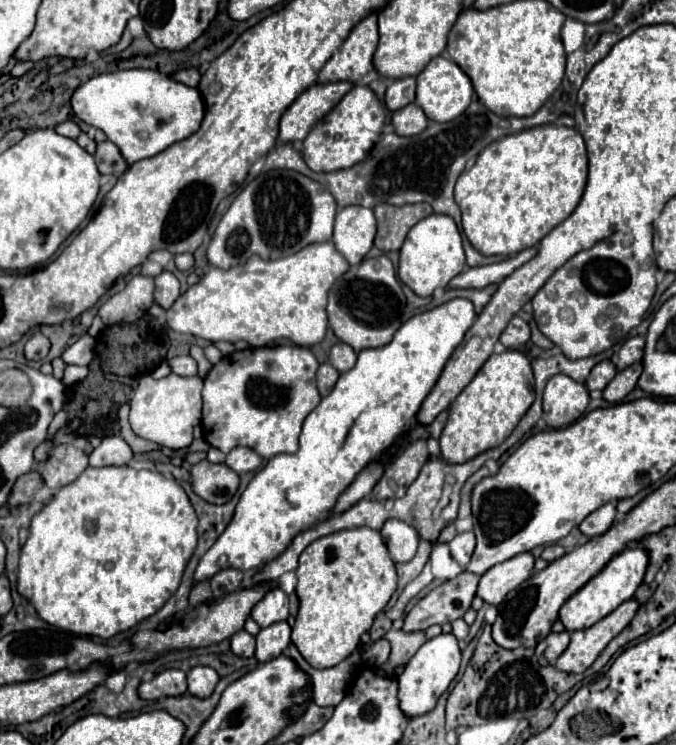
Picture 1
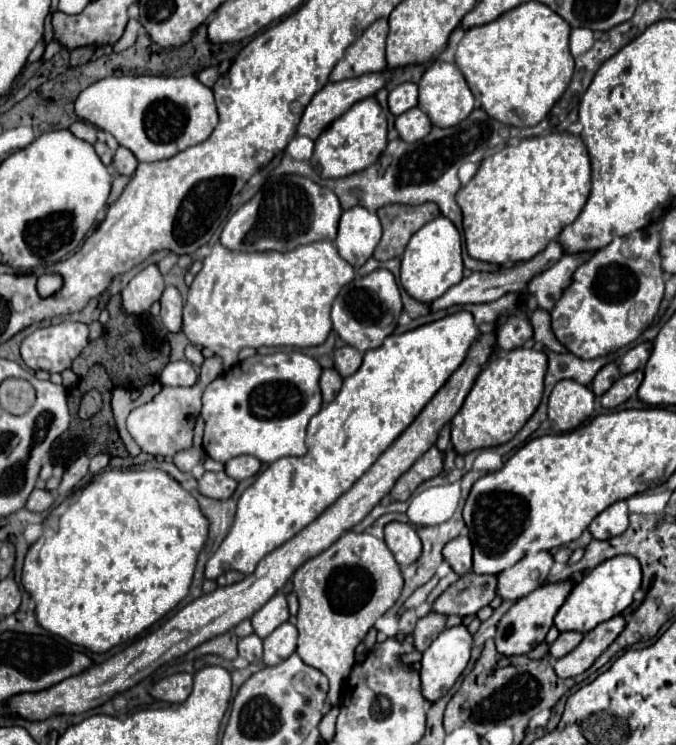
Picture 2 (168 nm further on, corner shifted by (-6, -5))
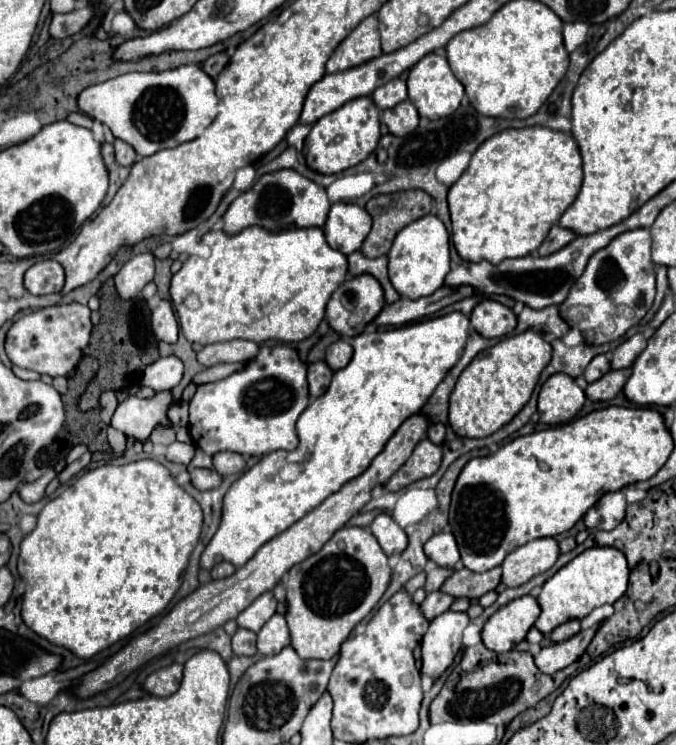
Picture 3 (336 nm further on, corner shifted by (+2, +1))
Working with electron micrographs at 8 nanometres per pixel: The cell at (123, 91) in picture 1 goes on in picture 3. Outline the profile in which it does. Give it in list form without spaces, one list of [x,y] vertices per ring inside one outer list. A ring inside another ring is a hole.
[[[182,65],[162,73],[126,73],[84,89],[78,107],[108,125],[114,137],[130,143],[140,157],[196,139],[218,115],[216,85],[198,65]]]

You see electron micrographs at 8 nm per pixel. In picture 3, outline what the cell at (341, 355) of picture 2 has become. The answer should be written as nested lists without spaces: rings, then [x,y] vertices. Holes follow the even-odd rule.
[[[340,339],[326,349],[326,363],[332,371],[346,367],[350,359],[352,359],[352,345],[346,339]]]

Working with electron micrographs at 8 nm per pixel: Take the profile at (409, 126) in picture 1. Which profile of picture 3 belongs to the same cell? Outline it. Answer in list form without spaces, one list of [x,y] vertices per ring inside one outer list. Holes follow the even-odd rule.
[[[402,101],[400,105],[386,109],[382,113],[382,123],[388,127],[388,131],[396,137],[404,137],[412,133],[418,127],[418,111],[412,105],[412,101]]]

